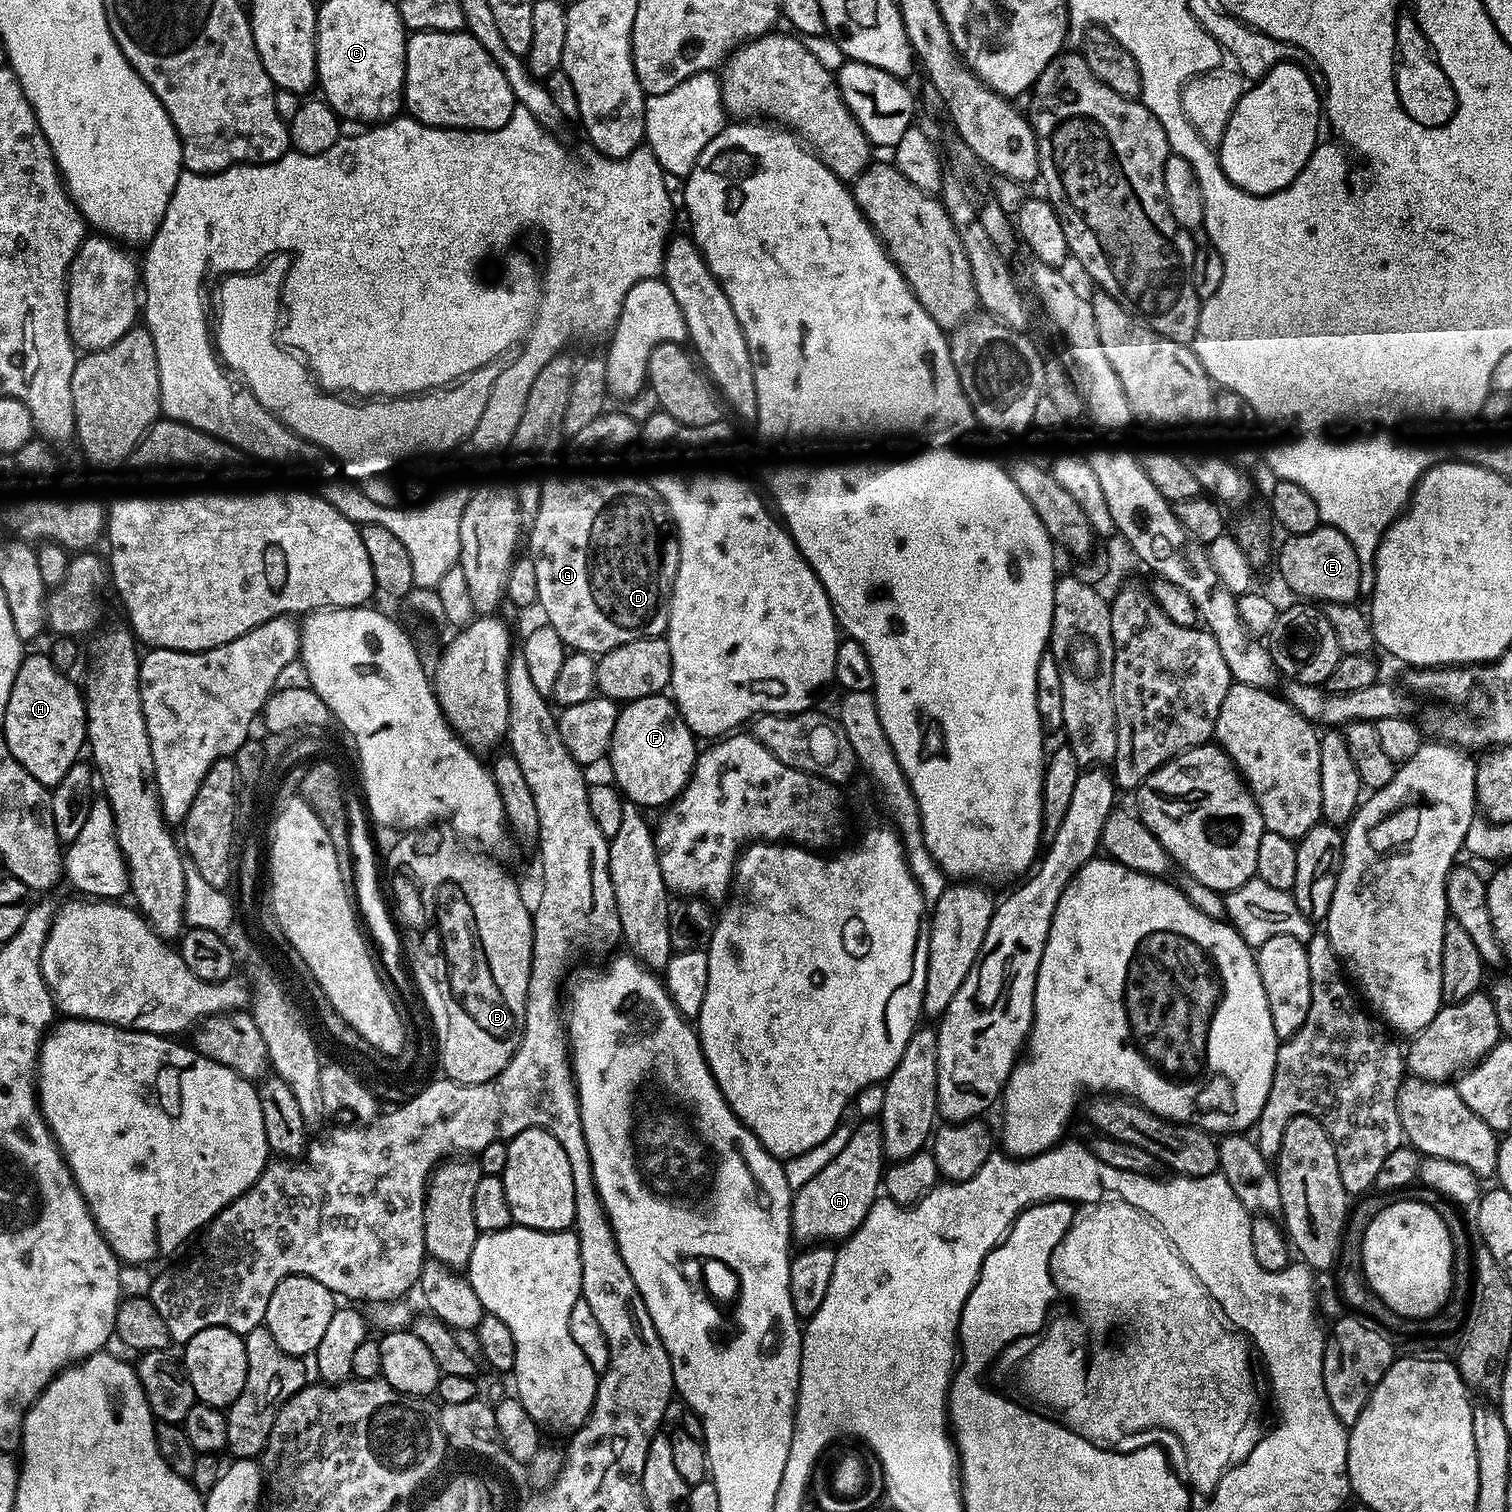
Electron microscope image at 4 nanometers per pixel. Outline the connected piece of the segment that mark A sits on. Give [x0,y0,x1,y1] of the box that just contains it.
[791,1118,886,1244]

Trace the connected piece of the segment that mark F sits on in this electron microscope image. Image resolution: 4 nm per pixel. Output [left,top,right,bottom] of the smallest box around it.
[610,695,698,809]

